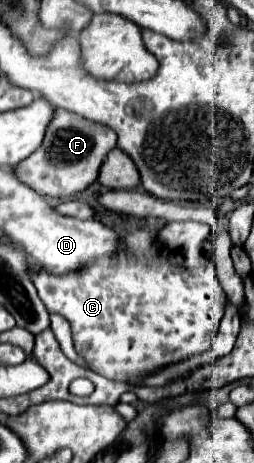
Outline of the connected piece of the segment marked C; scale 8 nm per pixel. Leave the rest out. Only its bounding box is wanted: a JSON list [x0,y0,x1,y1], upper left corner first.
[31,226,227,384]

